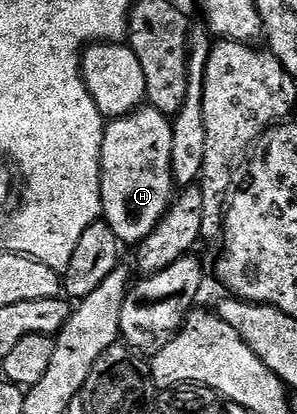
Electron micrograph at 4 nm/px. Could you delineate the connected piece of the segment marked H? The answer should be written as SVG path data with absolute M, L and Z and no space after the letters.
M141 106L128 116L108 120L102 138L100 155L100 210L103 223L114 230L121 245L139 245L158 226L160 219L168 213L168 205L174 199L174 177L172 175L172 126L169 117L157 108Z

